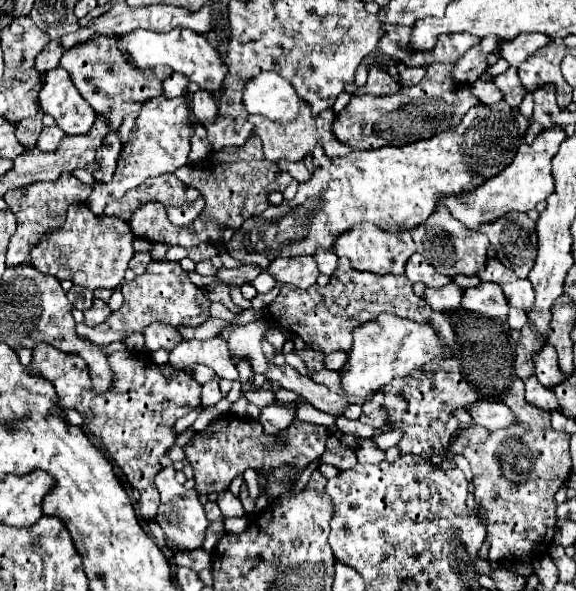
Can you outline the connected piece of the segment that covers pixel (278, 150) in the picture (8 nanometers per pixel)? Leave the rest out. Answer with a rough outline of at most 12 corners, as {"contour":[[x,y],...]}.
{"contour":[[334,111],[296,123],[270,123],[250,115],[266,161],[302,161],[316,145],[328,157],[344,157],[332,133]]}

